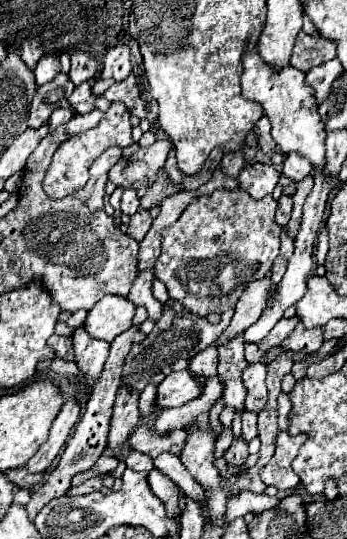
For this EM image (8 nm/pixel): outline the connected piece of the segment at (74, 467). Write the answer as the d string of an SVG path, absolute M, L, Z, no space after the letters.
M132 325L128 331L124 331L122 335L118 335L118 339L114 339L114 341L110 343L110 355L108 355L108 359L106 359L106 363L104 363L104 369L102 369L98 381L94 383L94 391L92 391L90 401L88 401L88 405L86 405L86 413L82 415L80 423L76 425L76 431L72 433L72 437L70 437L70 441L68 441L68 445L66 445L66 449L64 449L64 453L62 453L62 457L60 457L56 469L50 473L48 481L46 481L38 491L34 491L30 503L26 505L28 515L30 515L30 521L38 515L38 511L40 511L46 503L50 503L50 501L56 499L56 497L66 495L66 491L70 489L72 477L74 477L76 473L88 471L88 469L98 461L98 457L104 453L104 449L106 449L106 439L108 439L108 429L110 429L112 405L114 405L116 391L118 391L118 387L120 387L120 381L122 381L122 365L124 365L126 355L130 353L134 333L138 333L138 327L136 327L136 325Z

